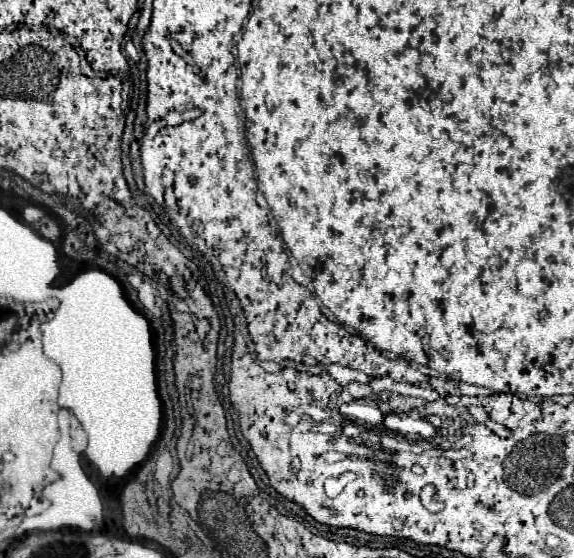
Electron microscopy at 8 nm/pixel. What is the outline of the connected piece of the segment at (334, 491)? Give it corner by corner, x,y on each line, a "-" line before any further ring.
346,472
341,474
337,478
328,478
323,483
323,488
327,498
335,498
339,496
347,484
353,484
353,480
357,478
357,475
354,472

